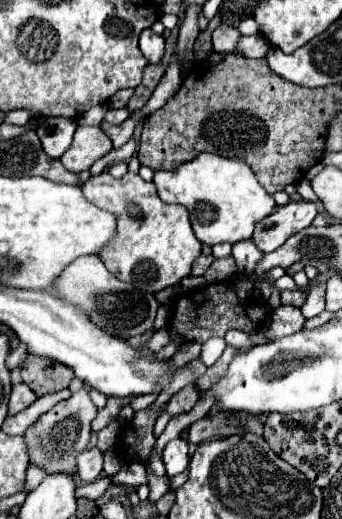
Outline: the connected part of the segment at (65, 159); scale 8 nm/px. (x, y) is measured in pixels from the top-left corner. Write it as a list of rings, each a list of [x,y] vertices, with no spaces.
[[[77,127],[75,137],[67,153],[63,153],[61,163],[65,169],[79,173],[89,169],[97,159],[113,149],[111,139],[99,127]]]

